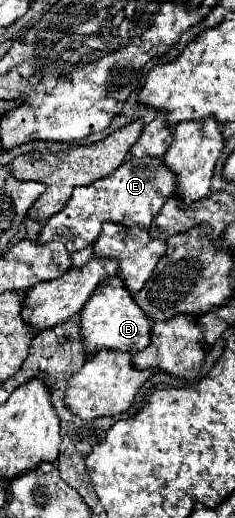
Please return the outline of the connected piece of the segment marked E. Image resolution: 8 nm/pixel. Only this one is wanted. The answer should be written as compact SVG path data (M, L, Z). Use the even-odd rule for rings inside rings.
M142 157L142 159L126 159L112 175L94 181L86 187L76 187L70 201L62 211L52 215L38 233L38 243L44 245L48 241L60 241L66 245L66 251L72 255L90 243L102 231L102 223L118 223L122 227L142 227L148 229L152 219L162 209L164 201L174 195L176 179L174 173L164 165L160 157Z

